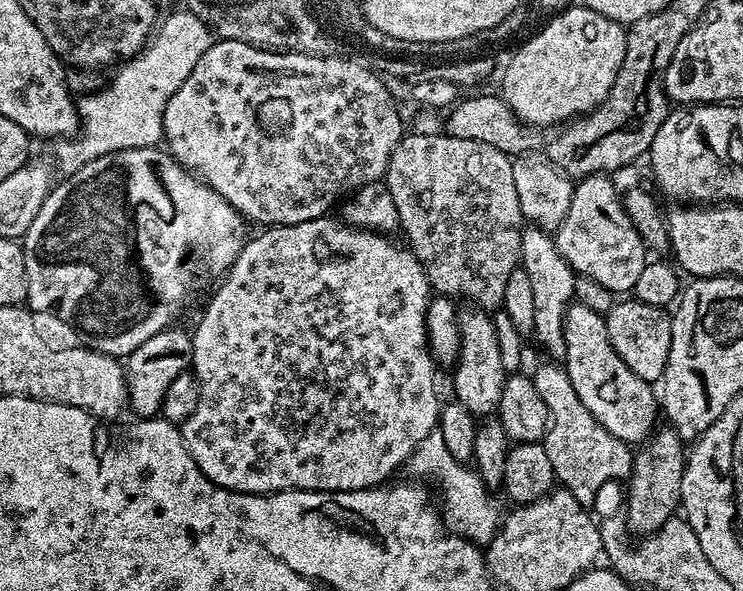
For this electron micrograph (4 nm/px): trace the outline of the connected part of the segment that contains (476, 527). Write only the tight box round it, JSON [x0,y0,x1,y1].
[410,431,498,546]

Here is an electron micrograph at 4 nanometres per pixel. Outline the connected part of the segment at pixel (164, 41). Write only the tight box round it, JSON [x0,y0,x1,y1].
[56,10,214,177]

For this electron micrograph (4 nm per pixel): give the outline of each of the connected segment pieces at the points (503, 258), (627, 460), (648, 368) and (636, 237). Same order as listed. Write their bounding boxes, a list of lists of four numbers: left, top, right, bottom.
[[386,134,526,310],[531,363,633,505],[604,298,672,382],[554,174,646,294]]

